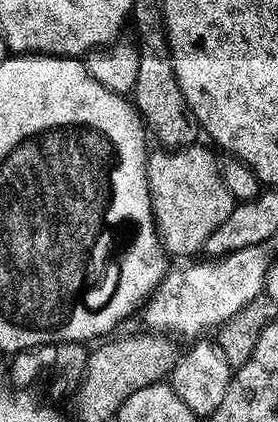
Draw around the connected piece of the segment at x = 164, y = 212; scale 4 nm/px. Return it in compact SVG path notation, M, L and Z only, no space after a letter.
M203 146L177 150L151 151L146 173L150 183L150 205L154 207L154 223L162 237L163 247L171 257L201 253L208 234L232 214L234 195L224 184L220 160Z

